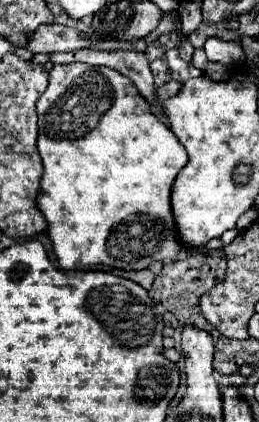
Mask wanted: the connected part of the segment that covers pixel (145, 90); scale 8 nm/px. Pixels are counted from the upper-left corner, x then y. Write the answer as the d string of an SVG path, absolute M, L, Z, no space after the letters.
M80 49L80 51L66 51L66 53L52 53L50 61L56 63L88 63L88 65L106 65L122 75L126 75L144 99L150 103L154 101L154 81L152 71L148 67L148 59L140 51L96 51L96 49Z

